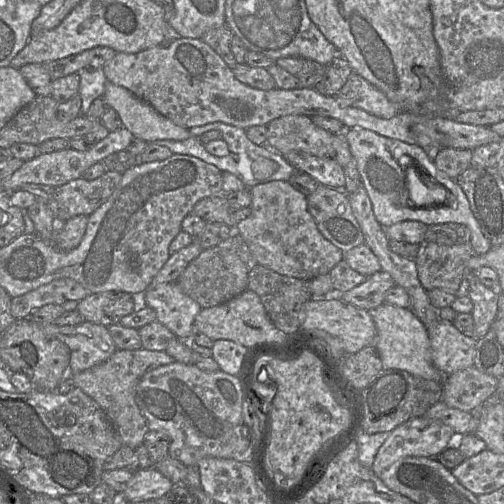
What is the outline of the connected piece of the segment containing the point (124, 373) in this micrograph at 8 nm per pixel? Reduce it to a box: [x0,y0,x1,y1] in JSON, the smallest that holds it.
[73,350,176,448]

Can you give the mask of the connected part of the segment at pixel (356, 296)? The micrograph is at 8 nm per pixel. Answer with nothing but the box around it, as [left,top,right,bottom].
[341,271,395,311]

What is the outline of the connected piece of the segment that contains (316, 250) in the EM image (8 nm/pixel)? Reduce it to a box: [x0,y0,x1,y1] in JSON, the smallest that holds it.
[234,180,343,280]

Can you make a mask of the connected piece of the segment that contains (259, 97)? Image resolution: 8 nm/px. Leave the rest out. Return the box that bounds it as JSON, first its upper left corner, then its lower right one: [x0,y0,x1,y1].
[103,38,502,150]

